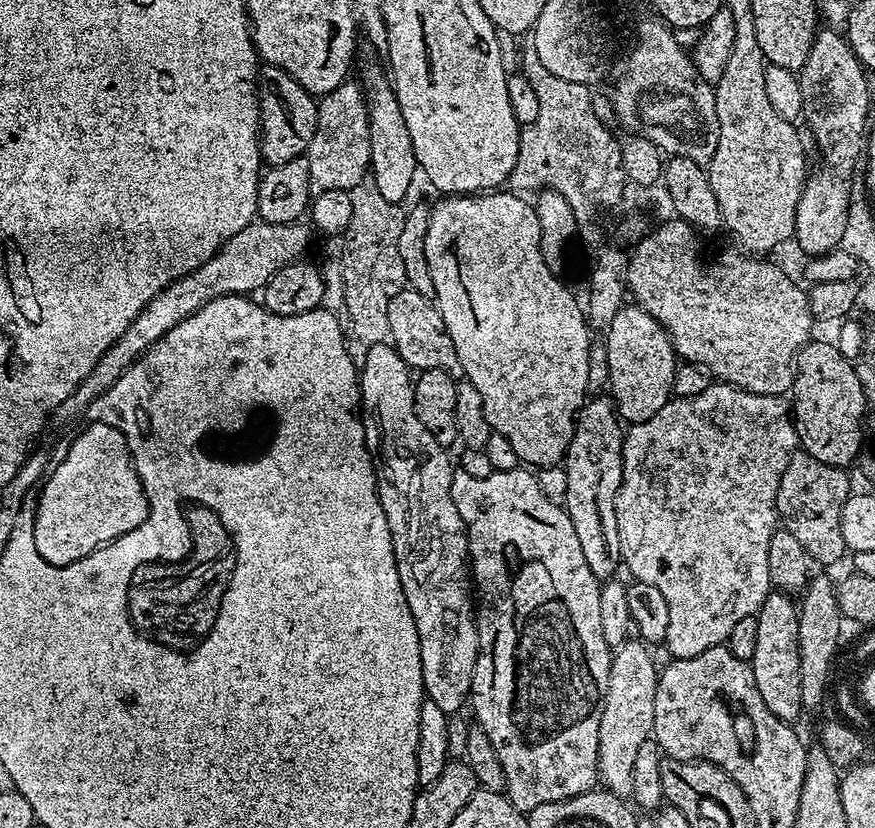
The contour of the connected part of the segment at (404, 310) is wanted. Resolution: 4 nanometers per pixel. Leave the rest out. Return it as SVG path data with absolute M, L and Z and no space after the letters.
M406 286L401 292L394 294L394 298L390 298L386 318L390 343L409 369L420 372L442 370L451 376L463 377L462 362L458 362L458 350L454 350L454 342L450 342L450 334L446 334L446 322L442 320L442 314L429 297Z

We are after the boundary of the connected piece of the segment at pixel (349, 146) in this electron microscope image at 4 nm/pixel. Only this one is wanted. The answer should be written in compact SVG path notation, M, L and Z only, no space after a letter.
M356 82L339 84L330 94L319 97L316 105L316 129L314 138L310 138L310 146L306 153L309 162L309 190L312 196L322 194L326 190L346 190L351 192L358 182L362 182L372 166L370 162L370 134L368 133L368 113L364 106L364 94Z

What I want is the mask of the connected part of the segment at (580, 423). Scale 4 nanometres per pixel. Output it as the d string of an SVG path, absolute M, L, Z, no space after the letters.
M596 394L585 403L576 417L574 438L568 447L568 455L564 457L562 466L566 470L566 498L562 505L568 513L570 522L574 524L574 534L578 534L578 543L582 546L582 554L586 558L586 566L603 582L617 575L616 567L621 567L620 543L618 542L618 518L616 517L616 495L622 482L622 450L624 449L624 433L622 421L617 413L616 405L608 394Z

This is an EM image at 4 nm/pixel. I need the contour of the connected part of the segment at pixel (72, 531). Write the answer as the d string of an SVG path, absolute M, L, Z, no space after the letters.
M92 422L87 426L77 434L60 465L47 473L39 489L36 517L30 520L38 554L59 568L113 544L122 534L142 526L148 517L148 499L132 464L126 438L113 424Z

